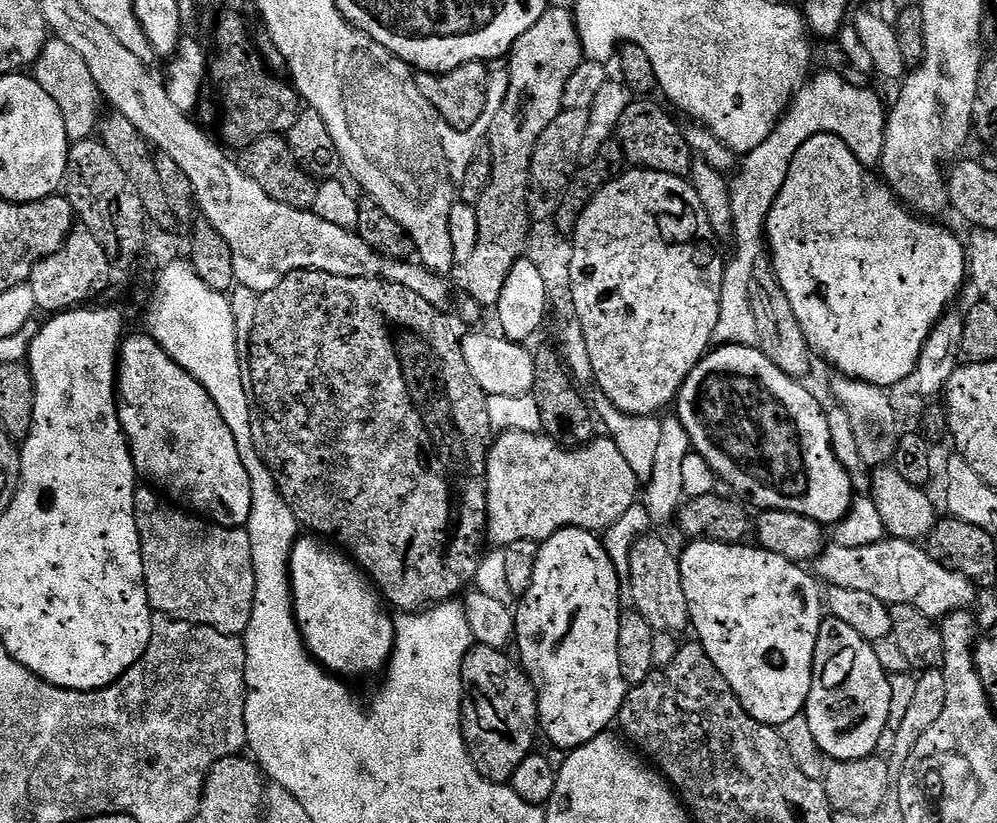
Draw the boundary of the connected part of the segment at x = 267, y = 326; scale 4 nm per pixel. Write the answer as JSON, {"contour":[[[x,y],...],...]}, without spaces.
{"contour":[[[311,270],[307,272],[291,272],[286,278],[282,278],[282,282],[278,282],[278,286],[274,286],[274,290],[266,290],[264,293],[257,295],[254,322],[246,341],[246,384],[250,389],[254,446],[262,458],[262,462],[270,470],[274,482],[280,488],[280,493],[286,502],[286,506],[290,506],[296,523],[301,529],[307,530],[309,533],[315,534],[317,537],[323,538],[325,541],[343,549],[359,565],[369,581],[375,585],[379,595],[389,605],[392,603],[394,607],[401,608],[399,611],[404,614],[419,612],[429,606],[451,601],[456,597],[454,595],[460,591],[460,593],[463,593],[469,587],[467,584],[475,578],[476,571],[480,568],[480,539],[482,541],[485,539],[486,525],[488,523],[486,470],[488,469],[488,449],[494,436],[494,429],[488,413],[489,393],[485,391],[481,384],[474,382],[474,374],[470,374],[470,366],[466,366],[466,358],[462,358],[462,350],[460,349],[461,337],[459,335],[456,336],[451,322],[440,312],[443,311],[437,305],[426,302],[426,298],[418,298],[418,294],[414,294],[414,290],[406,290],[406,286],[398,286],[389,280],[342,278],[338,274],[326,274],[325,272],[314,272]]]}

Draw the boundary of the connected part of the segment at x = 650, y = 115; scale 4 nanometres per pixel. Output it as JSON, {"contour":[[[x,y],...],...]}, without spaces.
{"contour":[[[652,98],[633,99],[622,113],[615,139],[619,140],[624,159],[629,165],[645,172],[665,172],[671,176],[687,177],[691,173],[694,157],[681,125],[676,125],[675,118],[671,116],[673,113],[663,103],[655,104],[654,101]]]}

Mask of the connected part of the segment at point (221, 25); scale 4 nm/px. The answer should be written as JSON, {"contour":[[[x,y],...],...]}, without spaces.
{"contour":[[[221,11],[217,15],[221,16],[217,18],[216,29],[212,32],[210,80],[216,83],[220,100],[224,103],[219,139],[229,149],[243,150],[263,136],[286,134],[290,126],[294,126],[298,97],[287,79],[278,80],[274,77],[277,75],[266,67],[254,40],[252,44],[252,36],[248,33],[248,24],[243,14],[228,11]]]}

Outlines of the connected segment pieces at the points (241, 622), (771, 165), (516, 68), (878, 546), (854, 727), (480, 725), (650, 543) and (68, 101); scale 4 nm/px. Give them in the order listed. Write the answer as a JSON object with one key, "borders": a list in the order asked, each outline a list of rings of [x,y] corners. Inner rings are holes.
{"borders":[[[[148,486],[137,487],[134,498],[134,522],[138,526],[138,538],[142,550],[142,566],[144,567],[144,585],[148,595],[148,603],[159,615],[171,616],[174,620],[185,620],[191,624],[201,624],[207,628],[218,630],[227,636],[243,637],[245,630],[250,626],[250,614],[254,610],[254,558],[250,554],[250,534],[247,527],[227,528],[221,524],[214,524],[187,510],[181,510],[175,503],[169,502],[159,491]]],[[[820,72],[809,75],[803,86],[793,96],[788,111],[781,116],[776,129],[754,150],[750,150],[739,161],[729,183],[730,205],[733,211],[734,240],[740,245],[724,266],[722,298],[718,323],[714,326],[713,345],[737,344],[747,348],[758,345],[758,326],[754,322],[754,310],[750,310],[750,270],[756,248],[755,236],[763,237],[768,227],[768,215],[782,190],[786,186],[786,174],[790,174],[790,162],[794,154],[810,138],[815,136],[837,136],[850,146],[850,150],[865,168],[877,167],[884,153],[884,126],[886,104],[868,88],[851,84],[836,72]]],[[[549,6],[512,44],[512,51],[507,57],[508,63],[508,89],[504,92],[504,101],[500,109],[492,116],[492,129],[488,132],[486,147],[492,152],[492,177],[485,188],[479,202],[475,204],[478,218],[478,246],[470,253],[470,258],[459,265],[460,288],[467,299],[478,302],[481,309],[495,309],[498,298],[502,298],[502,286],[506,286],[506,274],[514,270],[514,262],[518,262],[525,255],[530,217],[528,215],[528,179],[530,178],[530,162],[534,150],[538,146],[538,138],[542,138],[542,130],[558,118],[564,108],[564,91],[566,82],[570,82],[570,74],[578,70],[578,66],[585,59],[584,51],[580,45],[580,35],[576,29],[576,18],[571,11],[564,8]]],[[[885,538],[870,546],[829,543],[816,557],[814,572],[828,588],[863,590],[866,594],[874,594],[874,598],[883,604],[909,604],[933,618],[971,609],[978,595],[975,584],[971,584],[962,574],[946,570],[946,566],[934,562],[934,558],[930,558],[919,543],[911,540]]],[[[831,618],[820,621],[818,642],[814,646],[812,689],[804,704],[810,734],[829,761],[857,760],[873,755],[880,739],[889,731],[890,682],[875,654],[873,645],[846,626]]],[[[476,644],[466,654],[460,671],[464,691],[464,701],[460,704],[460,727],[464,741],[478,774],[482,774],[487,780],[493,780],[496,784],[511,781],[514,770],[518,770],[518,762],[522,762],[522,758],[526,758],[533,751],[532,743],[536,740],[536,732],[538,736],[540,723],[534,686],[528,680],[523,667],[513,657],[512,661],[508,654],[499,648]]],[[[645,534],[632,544],[630,574],[626,578],[626,592],[632,595],[631,607],[650,625],[653,633],[671,632],[680,634],[689,627],[688,603],[682,590],[682,574],[677,553],[660,536]]],[[[49,38],[36,58],[34,79],[38,82],[38,86],[42,86],[42,90],[46,90],[46,94],[50,94],[50,98],[54,98],[54,102],[58,102],[58,110],[62,110],[62,122],[66,122],[69,141],[87,140],[97,131],[102,115],[102,109],[100,109],[102,97],[90,74],[90,69],[86,66],[86,62],[82,62],[82,54],[78,54],[71,46],[66,46],[66,42]]]]}

